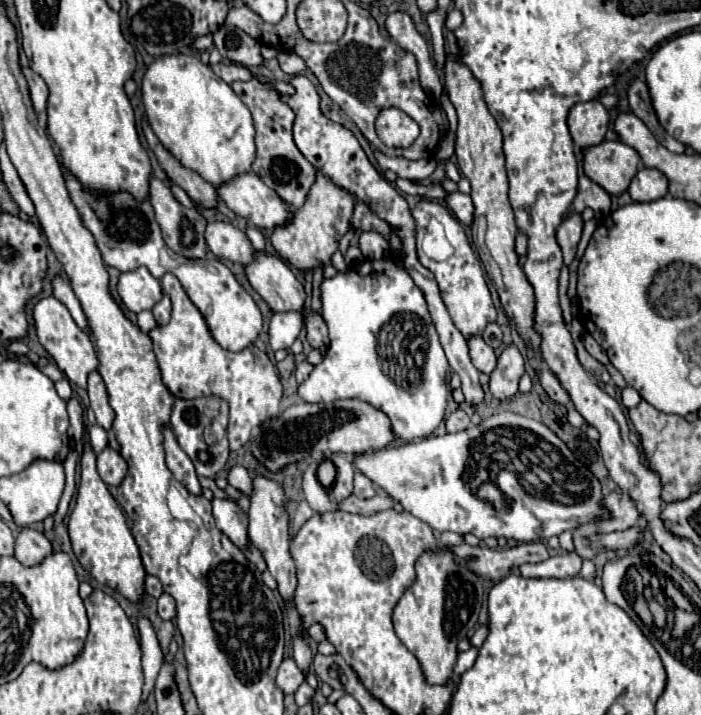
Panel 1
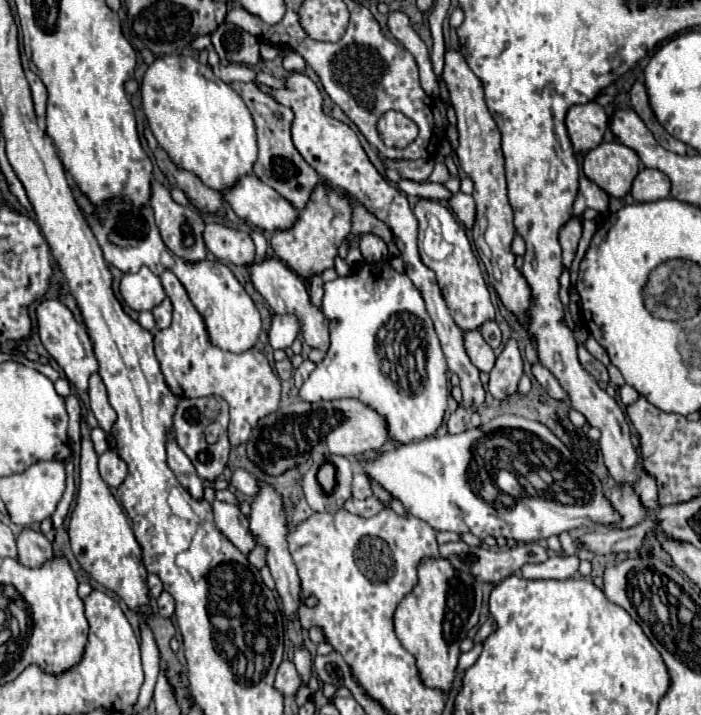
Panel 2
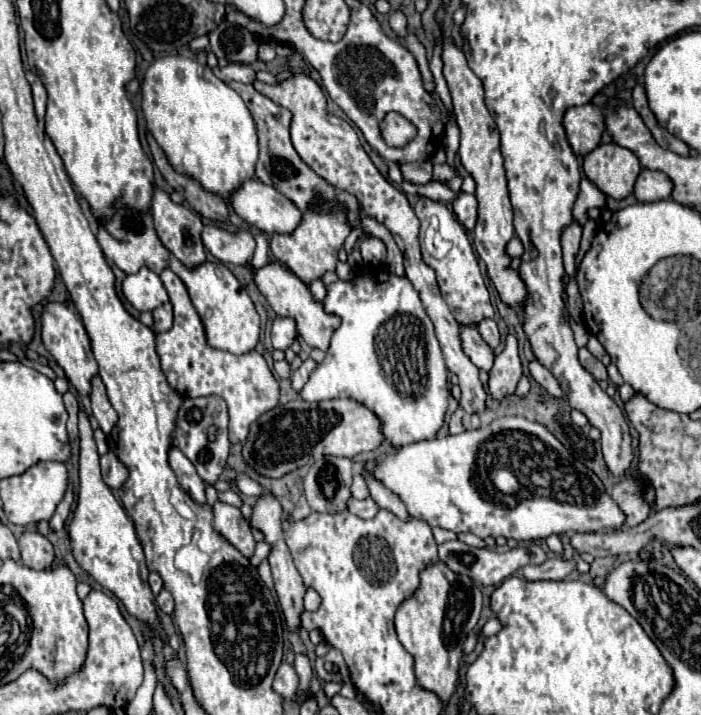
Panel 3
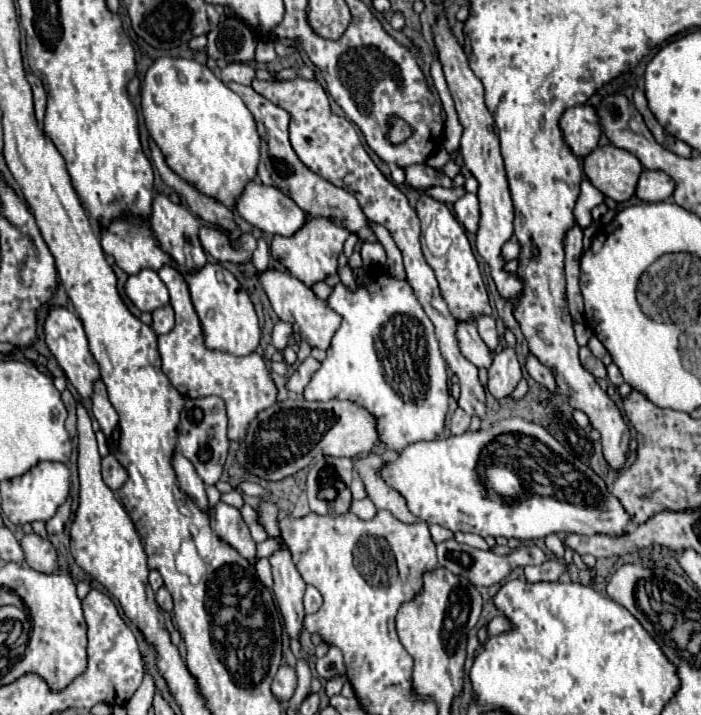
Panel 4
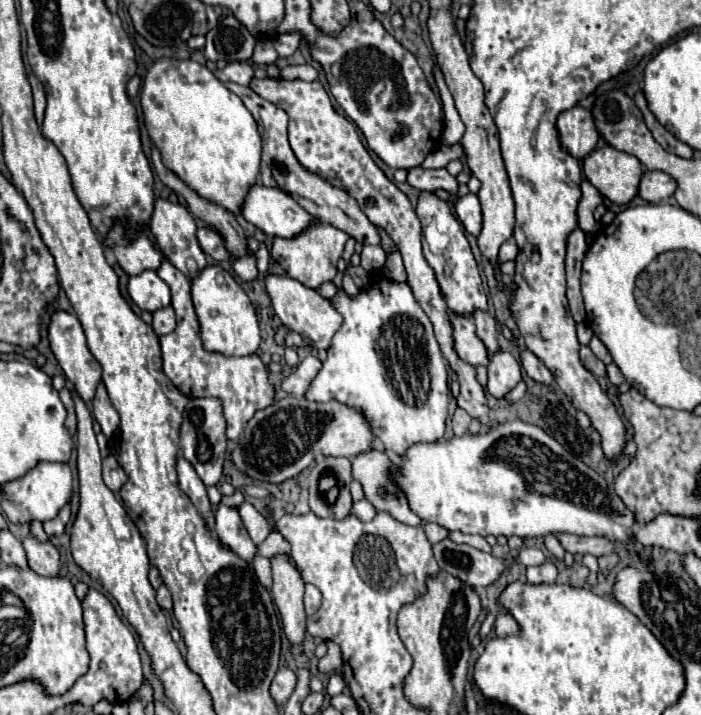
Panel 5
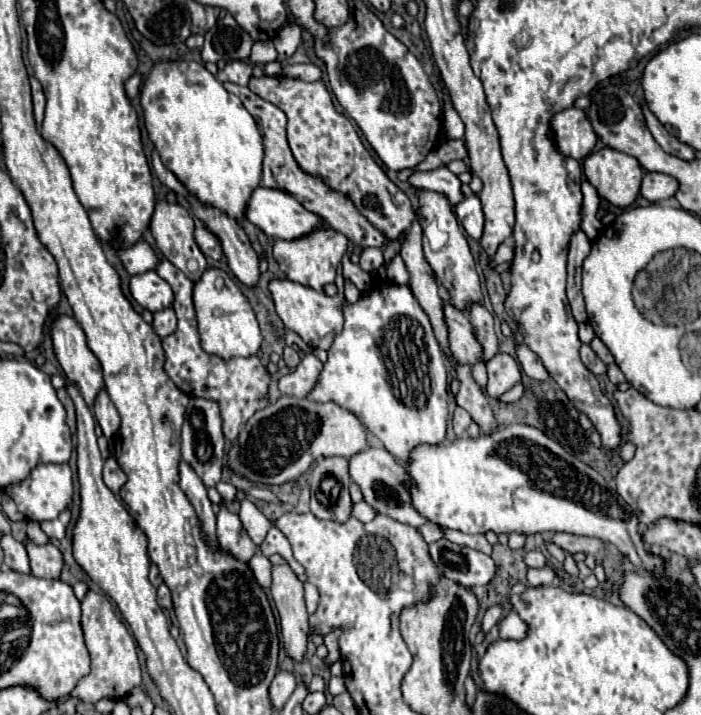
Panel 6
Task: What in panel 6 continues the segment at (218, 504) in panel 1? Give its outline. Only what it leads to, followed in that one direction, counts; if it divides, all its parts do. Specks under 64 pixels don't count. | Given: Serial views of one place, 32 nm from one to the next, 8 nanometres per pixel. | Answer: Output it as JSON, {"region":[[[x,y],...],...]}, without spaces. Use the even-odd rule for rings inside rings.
{"region":[[[222,504],[220,512],[216,514],[216,520],[218,520],[216,532],[218,532],[220,548],[226,550],[226,552],[230,552],[230,554],[234,554],[242,562],[250,562],[250,558],[256,552],[256,544],[250,540],[248,532],[244,530],[238,514],[230,512]]]}

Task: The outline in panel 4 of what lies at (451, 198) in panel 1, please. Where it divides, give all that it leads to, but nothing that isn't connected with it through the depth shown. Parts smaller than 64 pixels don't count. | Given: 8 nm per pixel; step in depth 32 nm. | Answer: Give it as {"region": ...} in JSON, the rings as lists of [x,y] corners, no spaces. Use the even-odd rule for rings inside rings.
{"region":[[[464,194],[462,198],[458,198],[454,202],[454,212],[456,212],[456,218],[462,222],[462,226],[468,230],[468,232],[476,232],[478,228],[478,198],[476,194]]]}

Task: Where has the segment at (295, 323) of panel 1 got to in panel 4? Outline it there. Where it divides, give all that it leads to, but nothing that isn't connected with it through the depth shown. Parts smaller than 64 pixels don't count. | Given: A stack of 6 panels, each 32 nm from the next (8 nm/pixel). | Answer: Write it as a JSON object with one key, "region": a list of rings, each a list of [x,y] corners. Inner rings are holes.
{"region":[[[276,322],[274,330],[272,330],[272,344],[278,350],[284,350],[288,346],[290,338],[292,338],[292,324],[288,324],[288,322]]]}

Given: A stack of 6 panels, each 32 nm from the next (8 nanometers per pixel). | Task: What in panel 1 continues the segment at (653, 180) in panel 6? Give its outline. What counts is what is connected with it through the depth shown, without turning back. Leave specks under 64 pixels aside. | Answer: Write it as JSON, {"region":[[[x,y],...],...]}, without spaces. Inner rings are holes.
{"region":[[[640,168],[628,186],[628,194],[634,202],[658,200],[668,194],[668,180],[660,170]]]}

